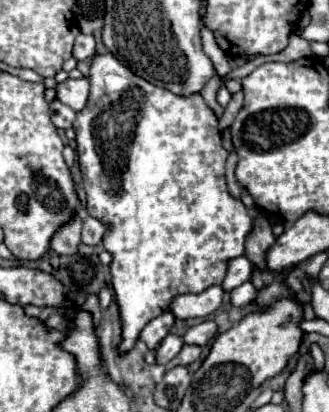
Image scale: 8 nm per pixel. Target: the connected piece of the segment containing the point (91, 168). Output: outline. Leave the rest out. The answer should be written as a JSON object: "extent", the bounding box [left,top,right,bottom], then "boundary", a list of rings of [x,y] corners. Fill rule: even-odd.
{"extent":[74,54,254,354],"boundary":[[[102,54],[102,56],[94,56],[92,66],[90,66],[90,98],[88,104],[78,112],[76,120],[74,120],[74,130],[76,130],[76,142],[78,142],[78,162],[80,162],[80,170],[82,170],[82,178],[84,178],[84,190],[86,190],[86,200],[88,200],[88,214],[98,218],[104,224],[110,224],[110,234],[104,236],[104,248],[112,254],[112,288],[116,292],[116,302],[118,302],[118,310],[120,310],[120,322],[122,322],[122,336],[120,336],[120,344],[118,344],[118,352],[126,354],[134,348],[134,342],[140,336],[140,330],[156,316],[160,316],[164,312],[164,308],[168,310],[172,306],[172,300],[180,294],[198,294],[204,292],[206,288],[214,286],[214,284],[222,284],[226,272],[228,272],[228,262],[232,258],[238,258],[244,254],[244,242],[248,238],[248,234],[252,232],[254,220],[252,214],[244,208],[244,204],[236,198],[230,196],[228,188],[226,188],[226,178],[224,178],[224,168],[226,168],[226,158],[228,158],[228,150],[224,150],[222,140],[220,140],[220,130],[218,130],[218,118],[214,116],[214,112],[204,104],[202,96],[176,96],[170,90],[158,88],[148,84],[146,80],[134,76],[126,66],[122,66],[112,54]],[[106,74],[130,74],[130,88],[122,94],[108,94],[104,92],[104,76]]]}

